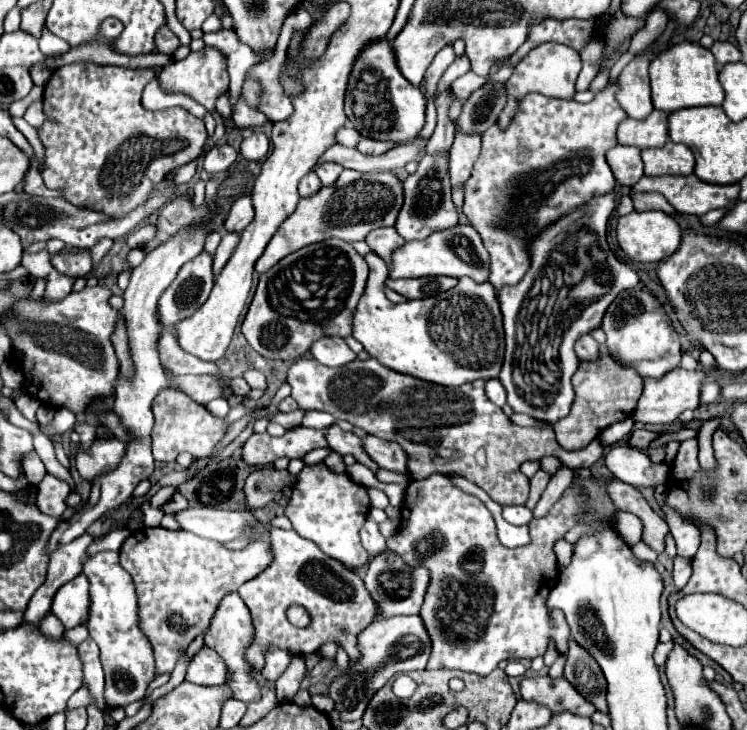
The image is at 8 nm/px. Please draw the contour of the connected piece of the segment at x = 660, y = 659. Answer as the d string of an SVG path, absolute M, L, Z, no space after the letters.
M659 642L659 644L657 644L653 658L655 658L655 664L657 664L659 668L663 668L663 664L667 662L667 656L669 656L671 648L673 648L673 642Z

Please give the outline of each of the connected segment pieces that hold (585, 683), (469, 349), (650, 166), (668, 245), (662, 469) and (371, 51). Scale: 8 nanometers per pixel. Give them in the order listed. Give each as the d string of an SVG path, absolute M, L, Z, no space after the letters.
M569 640L563 674L599 712L607 712L607 680L595 658L587 650L579 648L575 640Z
M375 252L365 254L365 262L369 264L369 280L355 312L353 338L359 340L373 358L377 358L387 368L441 386L463 386L465 382L489 380L499 376L505 352L505 338L499 302L495 296L495 288L489 282L479 284L471 278L461 278L455 288L437 296L393 304L383 292L383 282L389 274L389 266Z
M667 142L661 148L641 152L645 162L645 176L689 176L695 168L693 152L675 142Z
M631 212L617 222L617 240L625 254L637 262L661 262L669 258L681 242L681 226L665 212Z
M611 446L605 454L605 466L621 482L633 486L651 486L665 482L669 476L667 464L653 464L649 456L631 446Z
M387 38L367 44L355 58L349 74L347 94L345 94L345 114L351 124L367 138L389 140L389 142L409 142L415 140L425 124L425 100L423 92L409 84L397 66L393 46Z

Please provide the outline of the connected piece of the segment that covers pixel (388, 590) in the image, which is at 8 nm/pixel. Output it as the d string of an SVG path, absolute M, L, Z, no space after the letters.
M391 550L373 556L369 562L369 572L365 576L367 590L375 596L375 602L379 604L381 620L399 616L399 614L419 614L427 588L429 588L429 582L431 582L431 576L425 566L417 566L417 568L409 566L399 554L391 552Z

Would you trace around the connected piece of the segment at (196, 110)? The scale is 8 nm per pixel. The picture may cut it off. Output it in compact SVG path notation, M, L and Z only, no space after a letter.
M155 78L155 80L151 80L147 84L147 90L143 92L143 106L147 110L163 110L163 108L171 108L171 106L181 106L181 108L187 108L189 112L193 112L199 118L203 118L205 112L207 112L191 96L187 96L183 92L167 92L167 90L163 90L159 86L159 78Z

